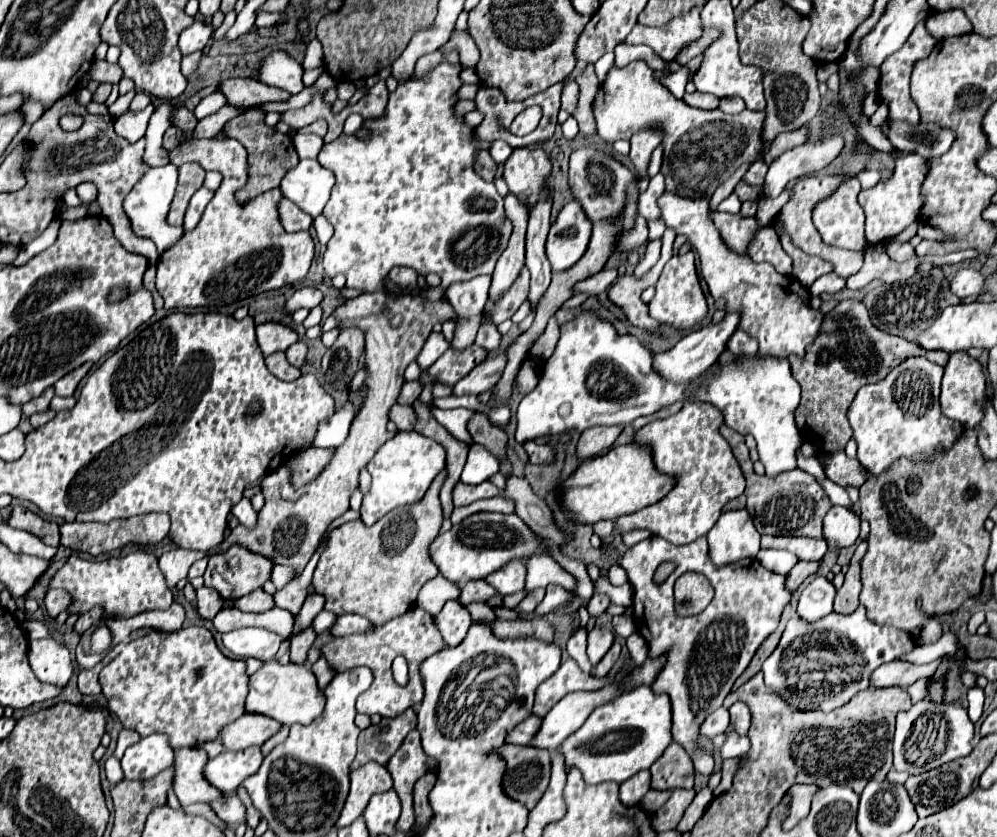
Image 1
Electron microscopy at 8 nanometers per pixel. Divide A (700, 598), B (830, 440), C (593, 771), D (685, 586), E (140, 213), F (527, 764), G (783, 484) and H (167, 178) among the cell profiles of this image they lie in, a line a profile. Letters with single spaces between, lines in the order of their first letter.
A D
B
C
E H
F
G

